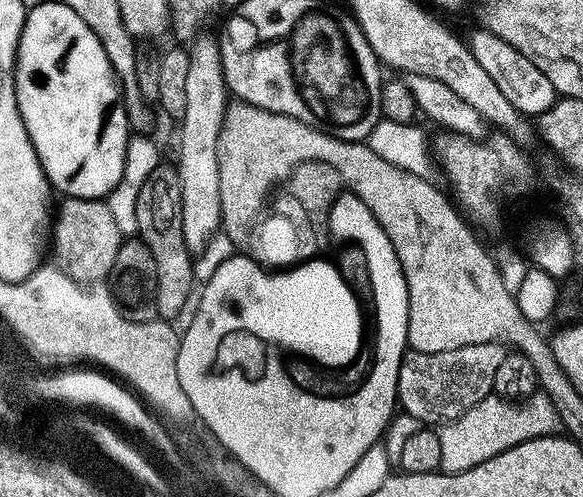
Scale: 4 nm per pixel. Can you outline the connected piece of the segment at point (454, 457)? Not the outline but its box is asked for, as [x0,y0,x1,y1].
[438,391,560,473]

